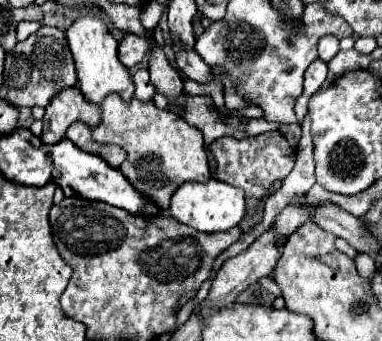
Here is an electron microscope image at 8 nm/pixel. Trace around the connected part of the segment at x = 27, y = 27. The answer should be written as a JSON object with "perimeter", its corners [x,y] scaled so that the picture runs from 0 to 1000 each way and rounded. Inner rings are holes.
{"perimeter":[[[52,65],[47,70],[47,117],[68,117],[79,100],[89,100],[110,70],[105,65]]]}

